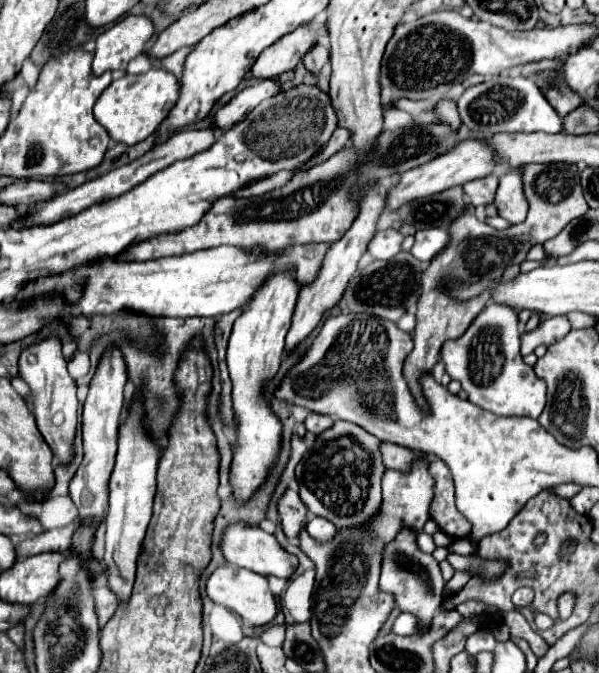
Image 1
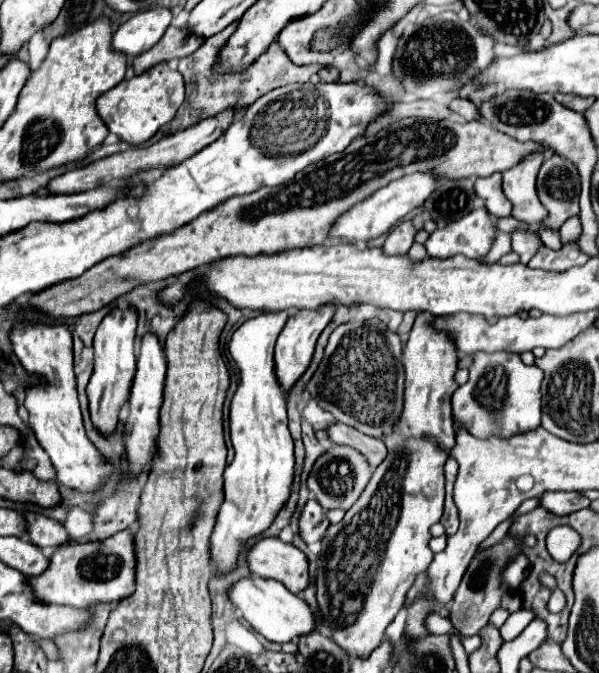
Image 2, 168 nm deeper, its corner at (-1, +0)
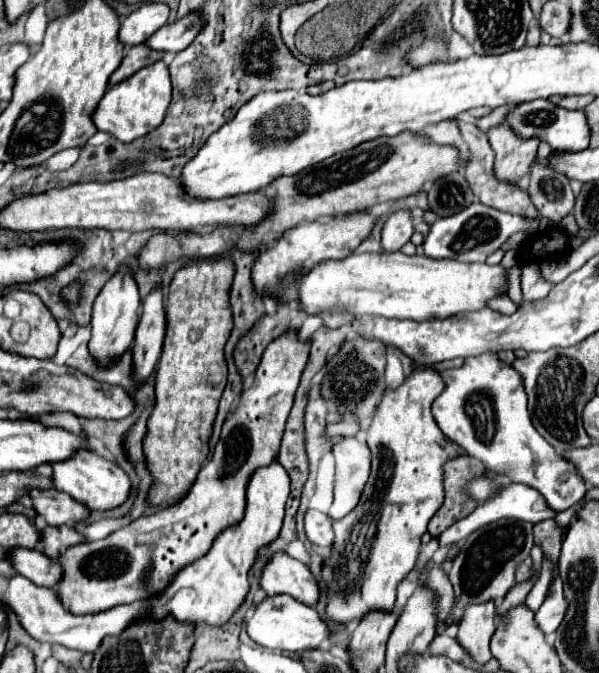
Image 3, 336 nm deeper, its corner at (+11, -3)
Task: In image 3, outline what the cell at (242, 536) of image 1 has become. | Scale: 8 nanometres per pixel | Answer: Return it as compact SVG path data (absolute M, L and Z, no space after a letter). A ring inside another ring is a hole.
M276 553L266 565L262 579L262 589L268 595L290 595L306 605L316 605L320 599L320 587L312 577L308 565L296 561L286 553Z

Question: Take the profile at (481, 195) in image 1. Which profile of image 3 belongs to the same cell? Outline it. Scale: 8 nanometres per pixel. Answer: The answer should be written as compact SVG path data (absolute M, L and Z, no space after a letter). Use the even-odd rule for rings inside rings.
M462 123L462 137L466 139L466 143L470 145L470 163L466 165L466 179L474 191L474 195L480 199L480 203L484 205L490 205L490 207L496 207L500 211L508 211L508 213L516 213L516 215L528 215L528 217L536 217L538 211L528 195L526 189L522 189L520 185L516 183L506 183L506 181L500 181L496 175L494 175L494 151L488 143L488 137L486 133L482 133L476 125L472 123Z

